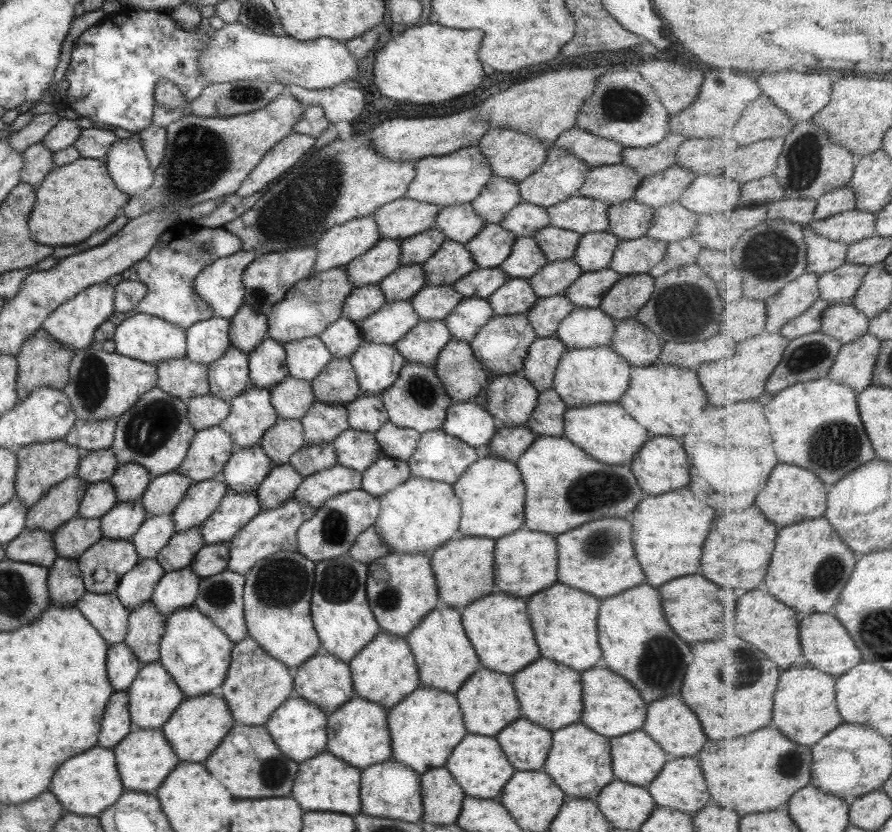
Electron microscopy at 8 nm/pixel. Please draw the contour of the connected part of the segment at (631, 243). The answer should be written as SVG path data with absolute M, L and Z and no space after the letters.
M646 235L627 241L618 241L608 268L622 276L648 274L664 257L667 242Z

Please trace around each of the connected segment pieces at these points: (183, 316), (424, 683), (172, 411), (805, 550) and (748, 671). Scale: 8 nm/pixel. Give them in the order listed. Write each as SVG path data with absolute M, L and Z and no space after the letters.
M181 223L165 229L145 258L121 273L123 281L141 282L146 288L145 296L128 314L111 314L108 320L117 326L123 319L129 318L130 314L150 314L185 330L194 322L211 318L212 312L208 304L193 290L193 279L213 260L229 256L240 248L241 241L222 227L195 227Z
M453 608L430 610L404 637L413 655L420 687L435 688L449 694L457 689L479 668L479 659L465 636L459 614Z
M155 386L141 395L135 405L116 417L110 449L115 454L118 465L137 464L143 467L152 479L157 475L176 471L183 462L194 435L195 431L191 429L187 418L187 406L181 399L166 394Z
M825 516L781 529L777 538L777 550L773 553L769 574L765 578L769 594L777 594L781 602L793 606L801 617L833 612L833 606L837 604L855 570L859 560L857 556L860 556L847 544Z
M741 638L691 644L693 660L685 668L681 700L697 716L709 740L735 738L769 726L773 718L773 696L779 684L779 666L756 646Z

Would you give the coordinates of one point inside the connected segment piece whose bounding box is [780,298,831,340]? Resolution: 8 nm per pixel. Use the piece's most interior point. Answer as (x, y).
(811, 321)

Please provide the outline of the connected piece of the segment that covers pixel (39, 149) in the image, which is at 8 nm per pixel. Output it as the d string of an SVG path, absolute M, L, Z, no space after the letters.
M35 143L22 152L22 157L24 167L20 174L20 181L37 188L43 182L45 174L54 167L53 153L45 148L43 143Z

